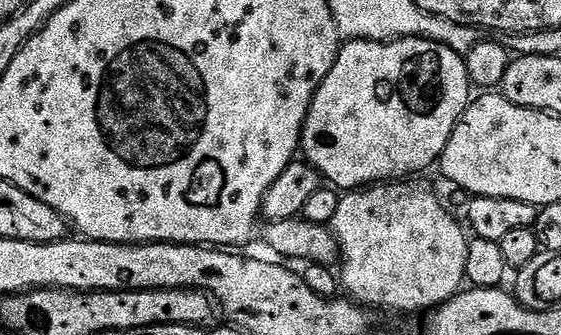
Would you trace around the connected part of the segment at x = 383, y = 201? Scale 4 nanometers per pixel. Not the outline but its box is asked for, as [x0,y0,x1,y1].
[331,183,470,313]

